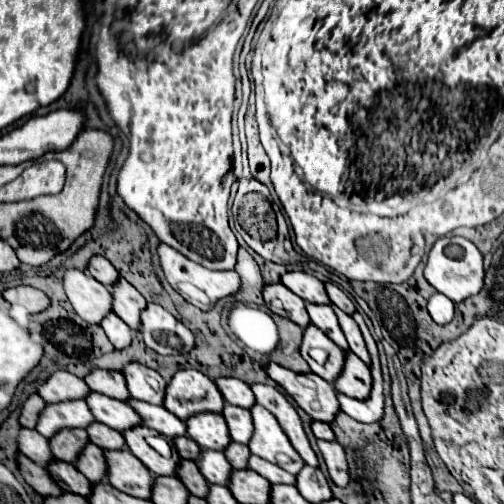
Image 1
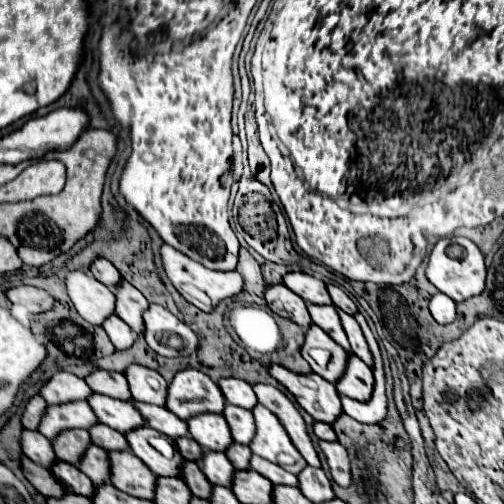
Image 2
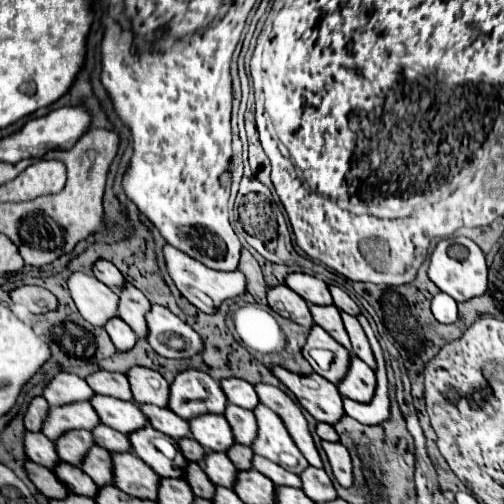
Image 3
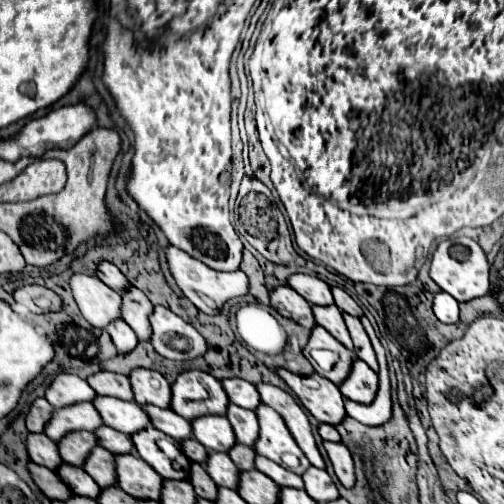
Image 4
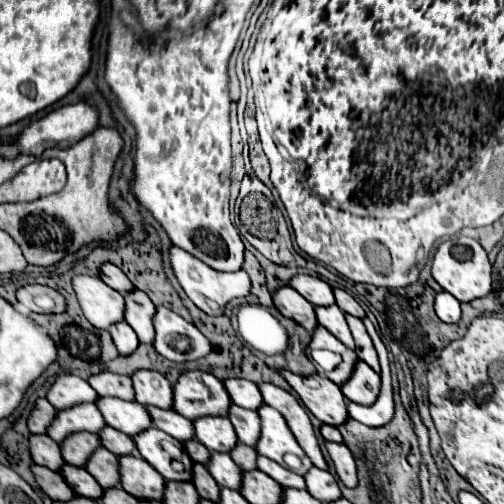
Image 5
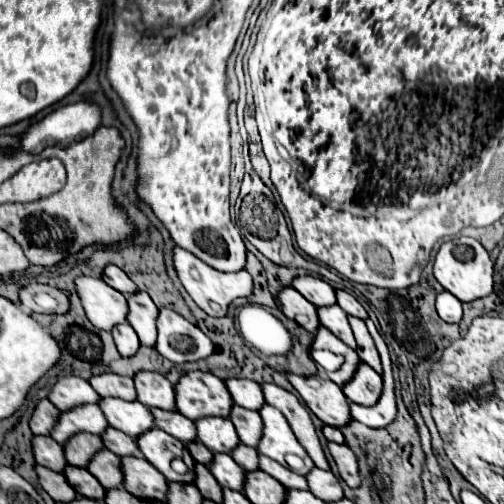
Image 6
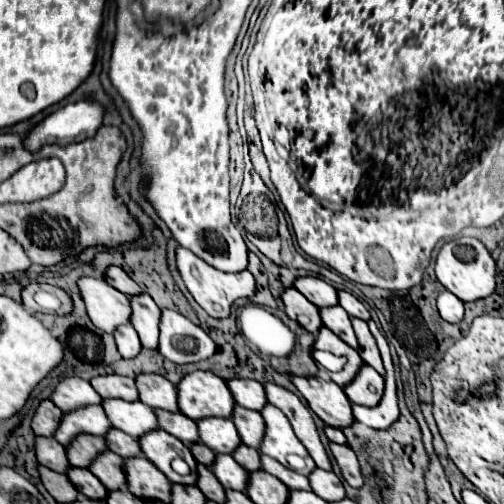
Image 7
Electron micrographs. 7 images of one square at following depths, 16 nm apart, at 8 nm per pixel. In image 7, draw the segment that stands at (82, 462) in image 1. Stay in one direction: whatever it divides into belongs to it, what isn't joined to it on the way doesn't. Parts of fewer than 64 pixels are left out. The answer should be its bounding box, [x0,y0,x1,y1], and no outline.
[88,450,124,490]

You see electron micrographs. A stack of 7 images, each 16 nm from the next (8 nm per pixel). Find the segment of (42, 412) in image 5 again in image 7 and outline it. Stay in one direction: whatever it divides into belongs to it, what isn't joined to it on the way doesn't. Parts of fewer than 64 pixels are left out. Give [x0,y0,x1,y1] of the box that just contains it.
[30,400,62,436]

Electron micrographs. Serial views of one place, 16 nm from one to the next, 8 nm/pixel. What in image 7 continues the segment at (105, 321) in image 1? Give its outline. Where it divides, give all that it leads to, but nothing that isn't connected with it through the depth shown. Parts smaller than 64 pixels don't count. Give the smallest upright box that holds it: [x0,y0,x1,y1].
[114,324,142,358]

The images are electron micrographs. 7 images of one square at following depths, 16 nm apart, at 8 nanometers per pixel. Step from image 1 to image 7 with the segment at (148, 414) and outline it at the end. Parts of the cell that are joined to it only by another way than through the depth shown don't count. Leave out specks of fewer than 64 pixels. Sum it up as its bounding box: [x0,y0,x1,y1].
[154,410,198,444]

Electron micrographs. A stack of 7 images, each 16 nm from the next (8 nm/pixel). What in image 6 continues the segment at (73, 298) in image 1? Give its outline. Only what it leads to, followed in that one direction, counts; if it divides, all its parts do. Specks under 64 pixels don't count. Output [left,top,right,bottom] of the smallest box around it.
[74,276,126,330]

